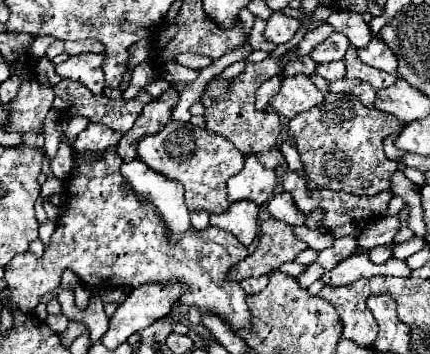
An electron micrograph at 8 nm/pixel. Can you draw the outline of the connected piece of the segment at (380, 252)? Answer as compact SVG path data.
M393 243L383 245L383 247L375 247L375 249L369 251L369 259L371 259L373 263L385 263L385 261L391 259L391 257L393 257Z

